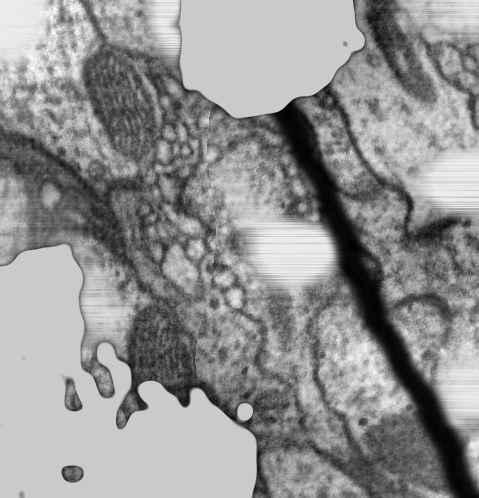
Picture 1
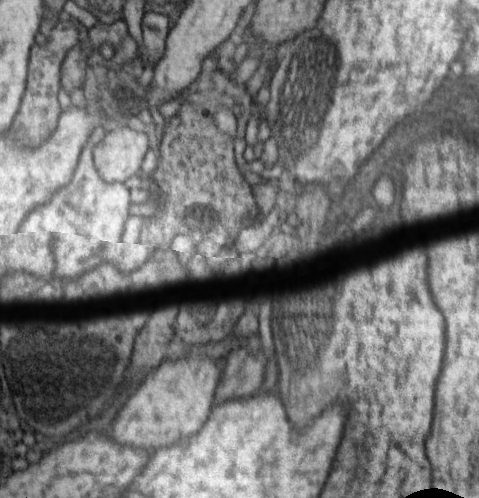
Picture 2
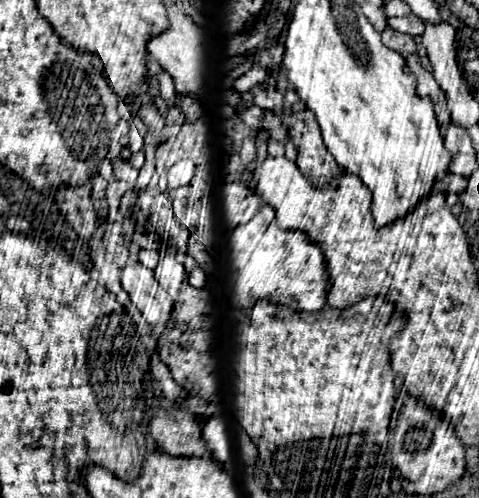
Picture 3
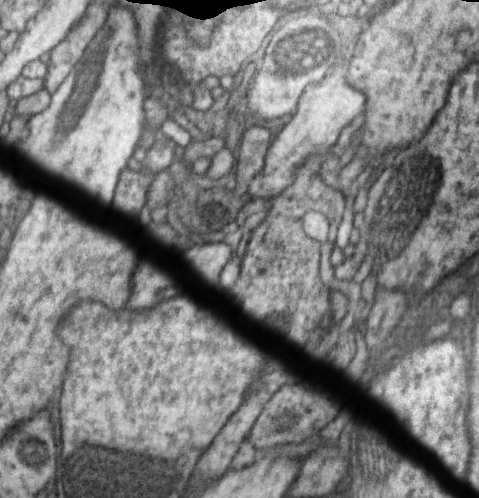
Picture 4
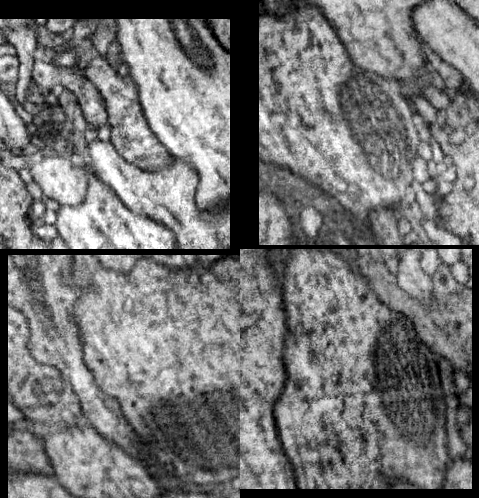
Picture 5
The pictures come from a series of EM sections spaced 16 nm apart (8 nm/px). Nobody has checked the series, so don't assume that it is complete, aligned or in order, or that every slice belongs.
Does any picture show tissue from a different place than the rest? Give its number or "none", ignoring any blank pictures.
none

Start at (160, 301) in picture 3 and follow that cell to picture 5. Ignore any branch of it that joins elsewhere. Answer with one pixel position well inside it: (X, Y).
(417, 284)

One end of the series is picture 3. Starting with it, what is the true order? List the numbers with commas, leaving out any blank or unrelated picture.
3, 4, 2, 1, 5

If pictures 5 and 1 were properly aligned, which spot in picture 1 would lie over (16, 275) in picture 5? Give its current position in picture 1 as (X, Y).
(258, 284)

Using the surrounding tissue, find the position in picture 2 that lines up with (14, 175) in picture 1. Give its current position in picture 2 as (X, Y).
(417, 164)

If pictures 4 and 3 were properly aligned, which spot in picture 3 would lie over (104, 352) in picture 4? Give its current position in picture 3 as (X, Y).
(347, 347)

